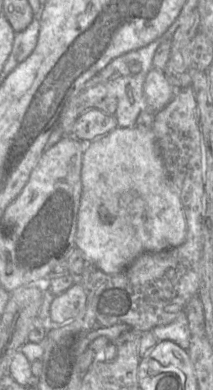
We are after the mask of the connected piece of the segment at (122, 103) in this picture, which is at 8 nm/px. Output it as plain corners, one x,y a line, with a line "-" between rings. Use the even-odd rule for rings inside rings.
157,38
145,47
130,51
113,59
104,69
84,84
84,89
93,88
96,85
103,85
117,99
115,117
118,127
136,127
138,115
142,111
149,109
143,86
147,74
153,69
153,57
160,45
160,38

